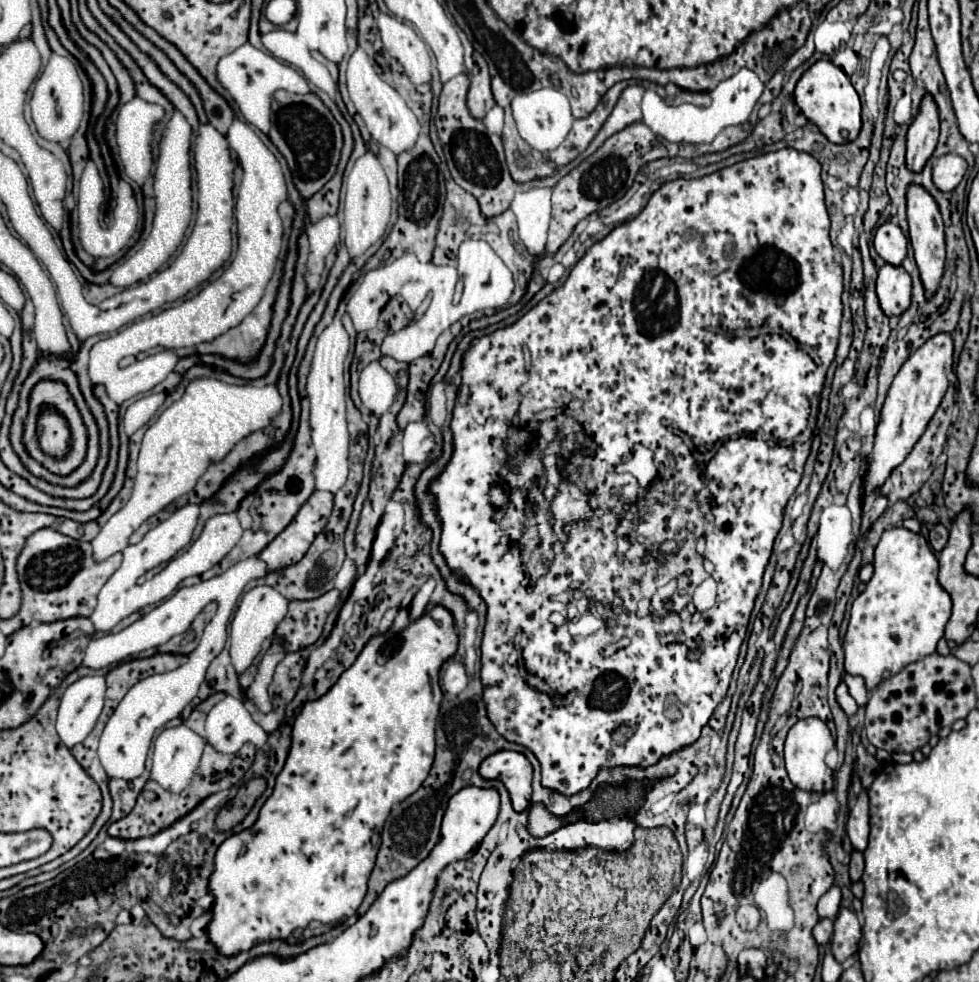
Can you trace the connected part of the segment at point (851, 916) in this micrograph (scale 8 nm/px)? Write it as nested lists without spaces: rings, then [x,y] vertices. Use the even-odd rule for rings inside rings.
[[[841,908],[839,916],[835,918],[835,930],[831,938],[835,960],[843,962],[849,956],[853,956],[857,952],[859,940],[861,940],[861,924],[855,912],[849,908]]]

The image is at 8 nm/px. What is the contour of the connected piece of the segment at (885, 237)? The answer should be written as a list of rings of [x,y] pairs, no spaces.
[[[885,222],[877,228],[873,238],[877,254],[893,266],[901,266],[907,256],[907,238],[903,236],[901,228],[893,222]]]

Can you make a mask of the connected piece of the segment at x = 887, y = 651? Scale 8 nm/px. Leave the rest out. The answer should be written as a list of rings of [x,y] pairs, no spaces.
[[[905,528],[885,530],[873,564],[875,574],[853,602],[843,640],[845,672],[861,676],[867,692],[881,684],[885,672],[897,674],[909,662],[933,654],[951,616],[951,596],[937,580],[937,556],[921,534]]]

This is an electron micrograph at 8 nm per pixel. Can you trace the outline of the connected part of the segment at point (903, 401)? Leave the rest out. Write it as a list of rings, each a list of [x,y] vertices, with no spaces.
[[[939,332],[933,338],[929,338],[899,370],[895,376],[881,416],[877,424],[877,434],[875,434],[875,448],[873,448],[873,460],[869,464],[869,472],[865,476],[865,490],[873,492],[885,478],[889,476],[889,470],[893,466],[899,466],[905,460],[905,454],[913,450],[917,438],[925,432],[931,416],[939,408],[945,390],[949,386],[949,372],[953,366],[953,334],[951,332]]]

